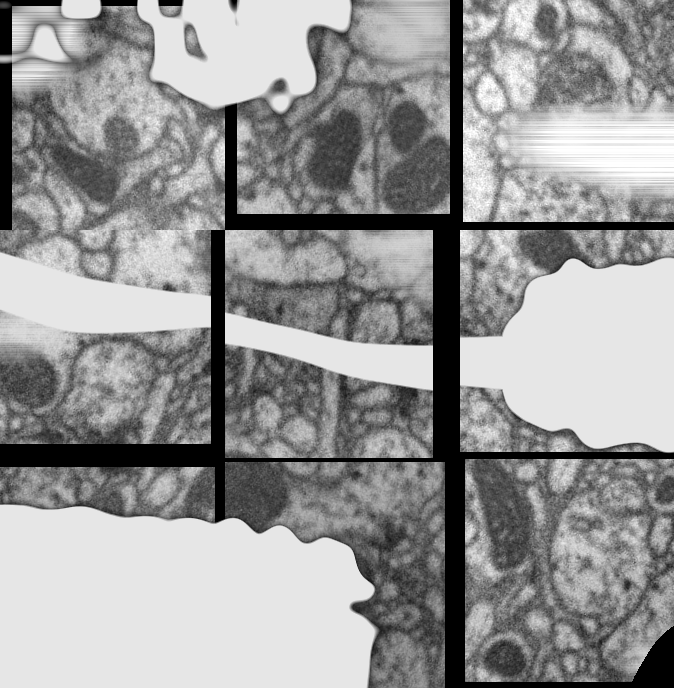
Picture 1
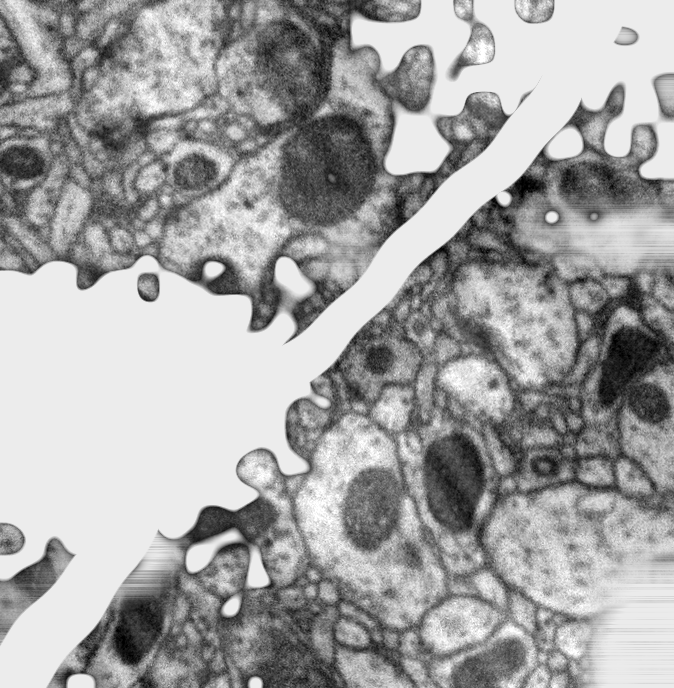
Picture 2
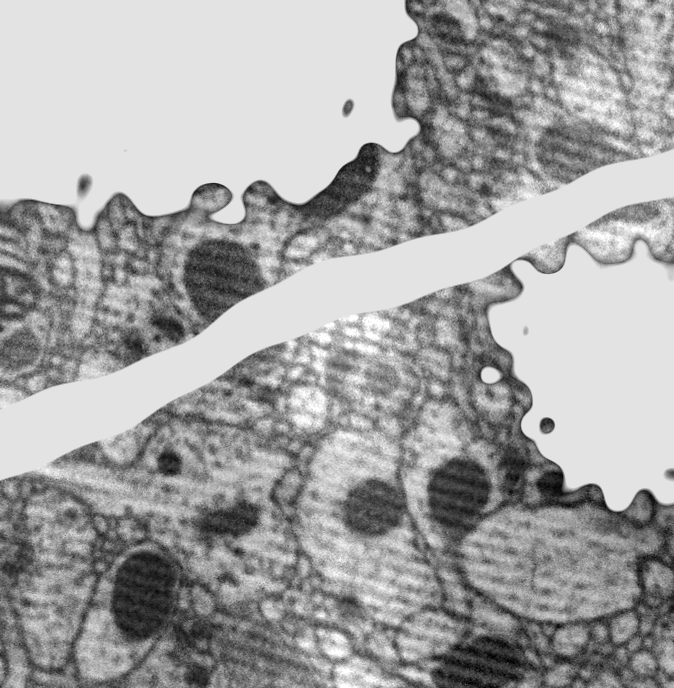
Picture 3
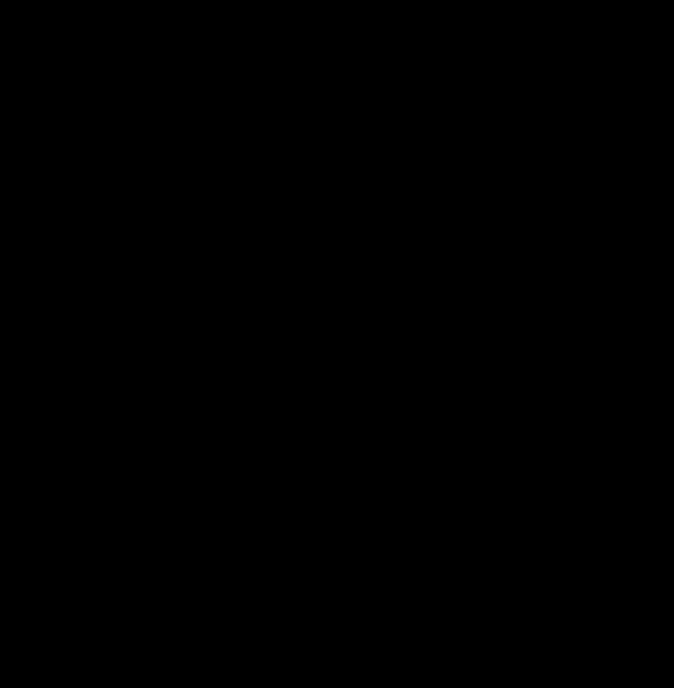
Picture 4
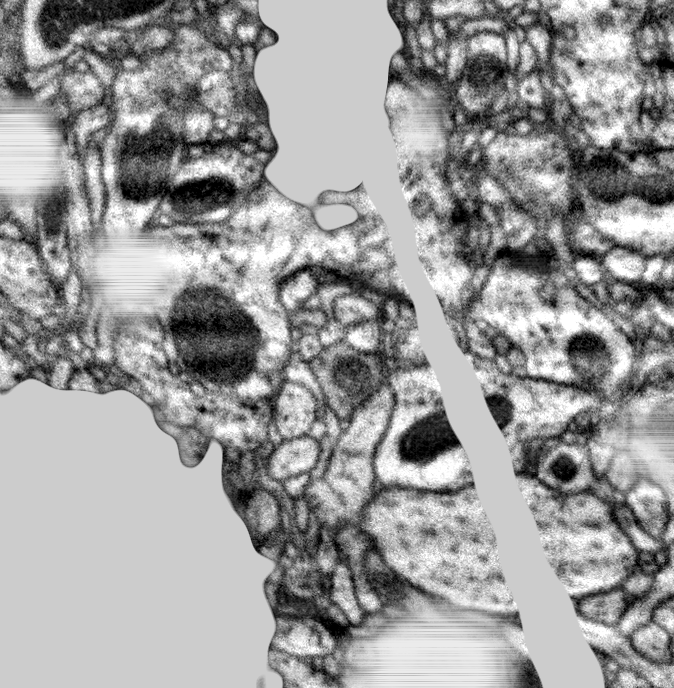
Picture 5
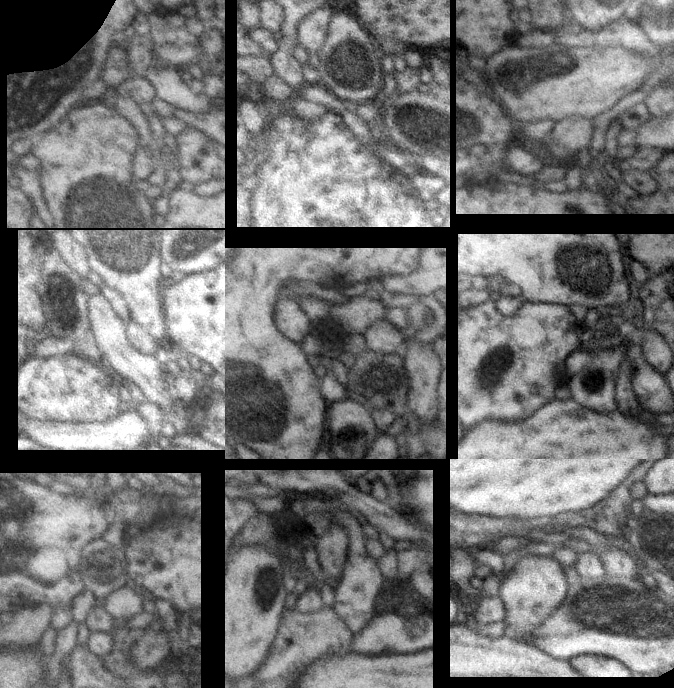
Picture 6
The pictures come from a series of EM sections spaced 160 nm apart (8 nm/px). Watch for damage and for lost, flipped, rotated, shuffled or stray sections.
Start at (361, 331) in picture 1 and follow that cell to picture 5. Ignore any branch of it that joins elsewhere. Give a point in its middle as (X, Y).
(293, 408)

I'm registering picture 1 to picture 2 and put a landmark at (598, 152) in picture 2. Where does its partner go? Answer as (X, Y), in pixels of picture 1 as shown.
(0, 405)

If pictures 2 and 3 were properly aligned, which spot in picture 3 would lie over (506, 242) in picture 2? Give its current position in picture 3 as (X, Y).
(482, 207)

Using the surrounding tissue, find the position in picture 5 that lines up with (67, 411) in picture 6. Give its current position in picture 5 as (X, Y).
(16, 299)

